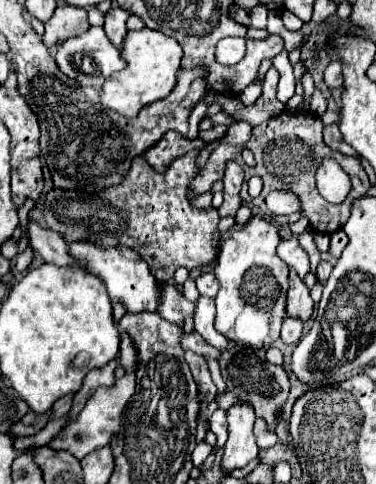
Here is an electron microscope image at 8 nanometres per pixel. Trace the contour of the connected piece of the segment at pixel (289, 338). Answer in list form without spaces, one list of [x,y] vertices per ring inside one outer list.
[[[285,318],[283,320],[283,328],[281,328],[281,340],[285,344],[297,344],[301,340],[301,330],[303,330],[303,324],[297,320],[297,318]]]

